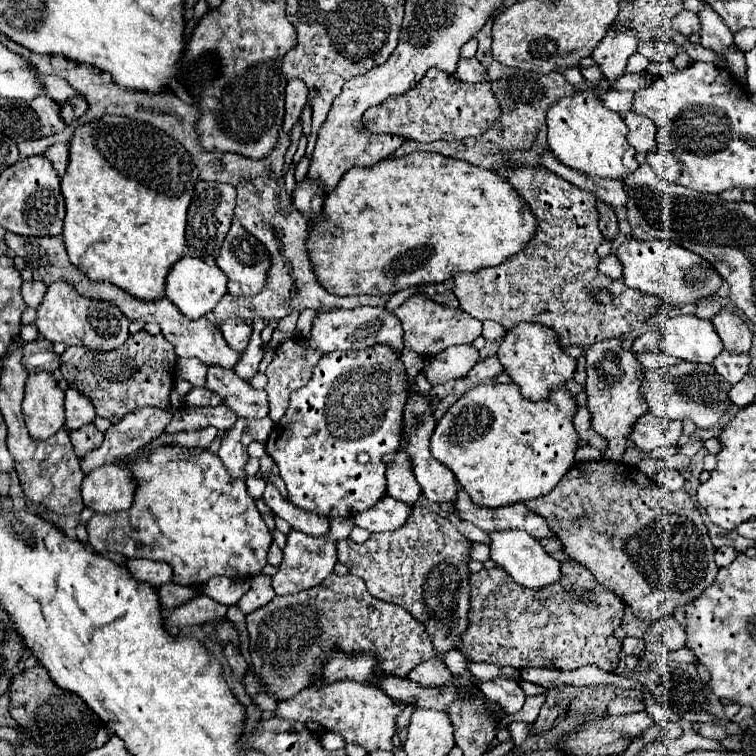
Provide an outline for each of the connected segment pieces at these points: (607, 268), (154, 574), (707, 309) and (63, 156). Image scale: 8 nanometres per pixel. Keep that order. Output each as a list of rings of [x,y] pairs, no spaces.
[[[609,254],[607,258],[601,258],[599,260],[599,272],[603,272],[605,276],[609,276],[609,278],[613,278],[613,280],[621,280],[621,262],[617,260],[617,256],[615,254]]]
[[[127,560],[125,566],[129,568],[129,572],[133,574],[133,578],[137,578],[139,582],[147,582],[155,588],[159,588],[161,584],[171,582],[173,578],[173,568],[169,564],[163,562],[155,562],[155,560]]]
[[[709,296],[709,298],[705,298],[705,300],[697,300],[697,316],[699,318],[713,318],[719,310],[721,310],[721,304],[719,304],[719,298],[717,296]]]
[[[53,144],[45,152],[45,156],[51,160],[51,164],[57,170],[57,174],[63,176],[65,174],[65,168],[67,168],[67,162],[69,162],[69,148],[65,144]]]

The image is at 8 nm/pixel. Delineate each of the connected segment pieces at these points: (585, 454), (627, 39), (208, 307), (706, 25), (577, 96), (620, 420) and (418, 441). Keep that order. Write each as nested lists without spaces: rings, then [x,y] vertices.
[[[593,446],[579,447],[575,453],[576,462],[590,462],[601,459],[602,453]]]
[[[611,26],[607,36],[599,42],[599,46],[591,54],[591,58],[595,60],[595,64],[599,66],[599,70],[603,74],[605,90],[611,90],[613,82],[625,74],[627,58],[631,54],[635,54],[635,50],[637,50],[635,34],[631,30],[629,32],[621,30],[621,34],[619,34],[619,30],[615,30],[615,26]]]
[[[183,256],[181,260],[177,260],[167,278],[165,278],[165,296],[189,318],[189,320],[197,320],[205,314],[209,314],[217,302],[223,298],[223,294],[227,292],[227,276],[221,274],[221,270],[215,264],[207,264],[199,258],[191,258],[191,256]]]
[[[705,4],[703,12],[699,12],[699,18],[701,18],[699,44],[721,56],[727,68],[733,72],[733,76],[737,76],[739,82],[745,84],[745,56],[741,50],[735,48],[733,34],[729,32],[729,28],[725,28],[721,16],[717,16],[717,12],[713,12],[713,8]]]
[[[593,88],[563,96],[547,112],[547,142],[549,150],[569,168],[583,170],[601,178],[623,178],[637,170],[635,150],[627,142],[623,118],[605,108]]]
[[[621,338],[601,340],[585,350],[587,358],[587,404],[591,416],[591,426],[597,434],[601,434],[607,440],[607,450],[603,452],[603,458],[607,460],[621,460],[625,446],[627,446],[627,434],[631,434],[633,424],[649,410],[645,404],[645,398],[641,396],[641,384],[643,384],[643,366],[637,362],[637,354],[631,350],[623,350]]]
[[[413,386],[413,396],[407,400],[405,408],[403,408],[403,436],[405,440],[409,440],[409,448],[405,448],[409,452],[409,460],[413,464],[413,474],[423,490],[423,496],[431,502],[455,502],[455,496],[457,496],[457,490],[459,490],[459,484],[453,476],[453,472],[441,464],[439,460],[435,460],[429,452],[429,438],[435,430],[435,416],[429,412],[431,408],[431,398],[429,396],[423,396],[419,392],[417,386]]]

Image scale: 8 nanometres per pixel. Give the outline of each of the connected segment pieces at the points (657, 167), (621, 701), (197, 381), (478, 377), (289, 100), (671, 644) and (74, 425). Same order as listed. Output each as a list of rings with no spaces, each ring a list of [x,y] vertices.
[[[649,152],[647,162],[653,166],[655,174],[661,176],[667,182],[675,182],[677,176],[681,174],[679,162],[671,154],[661,154],[661,152]]]
[[[613,698],[607,704],[607,712],[611,716],[621,716],[621,714],[633,714],[633,712],[641,712],[645,710],[645,704],[641,700],[633,700],[633,698]]]
[[[180,358],[175,366],[175,376],[191,382],[193,386],[205,386],[207,366],[197,358]]]
[[[491,356],[491,358],[483,358],[479,360],[479,364],[473,366],[473,370],[467,374],[467,378],[473,382],[473,384],[481,384],[481,382],[491,382],[495,380],[495,376],[503,370],[501,362],[497,356]]]
[[[289,80],[287,88],[285,88],[285,118],[283,118],[283,132],[291,132],[293,124],[299,120],[305,104],[307,104],[307,96],[309,96],[309,88],[303,80]]]
[[[665,616],[665,620],[657,620],[645,630],[643,640],[647,652],[665,654],[685,646],[685,630],[679,626],[675,616]]]
[[[73,388],[65,392],[65,410],[67,410],[67,420],[65,420],[67,430],[79,430],[85,424],[93,422],[97,416],[93,404],[89,404],[89,398]]]

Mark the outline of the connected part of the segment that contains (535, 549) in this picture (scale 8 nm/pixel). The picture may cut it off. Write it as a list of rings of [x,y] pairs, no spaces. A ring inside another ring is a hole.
[[[501,530],[501,532],[489,532],[489,548],[491,548],[491,560],[503,568],[517,584],[527,588],[543,588],[547,584],[553,584],[561,578],[559,560],[549,556],[539,540],[529,536],[525,530]]]

